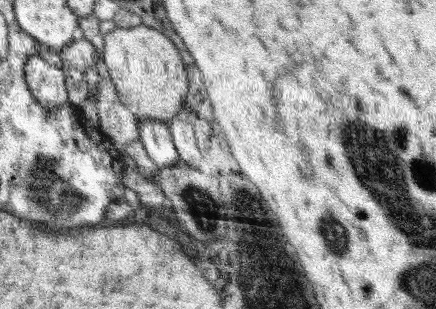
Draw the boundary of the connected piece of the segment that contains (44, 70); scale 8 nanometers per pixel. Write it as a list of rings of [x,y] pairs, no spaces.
[[[39,54],[33,55],[26,62],[25,80],[29,90],[44,108],[52,111],[69,101],[64,72],[55,64],[46,62]]]

